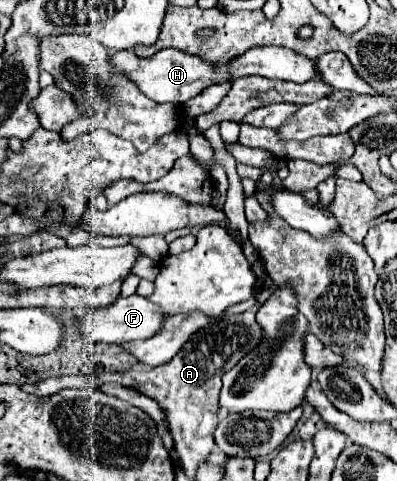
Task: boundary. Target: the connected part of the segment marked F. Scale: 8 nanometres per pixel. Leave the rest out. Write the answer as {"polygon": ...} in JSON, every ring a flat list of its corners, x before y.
{"polygon":[[132,294,128,298,118,298,114,304,106,306,106,308,94,310,90,318,88,318,88,314,82,316,80,332,84,336,90,334,96,342,122,344,122,342,130,342,130,340,146,340,146,338,158,334,158,330,162,330,164,320,166,320,166,314,162,314,162,310,158,310,158,306,154,306,154,302,150,302,144,296]]}

